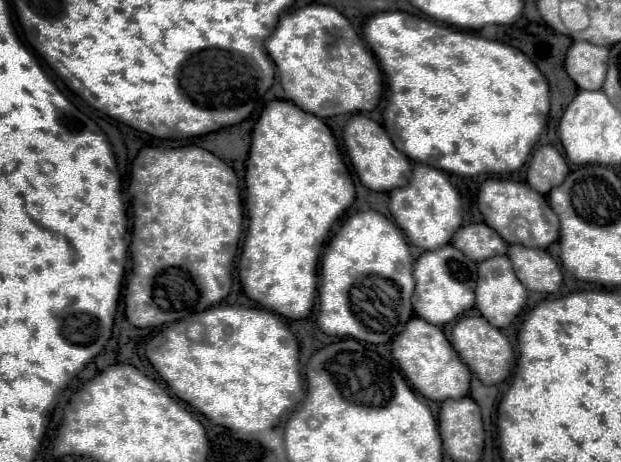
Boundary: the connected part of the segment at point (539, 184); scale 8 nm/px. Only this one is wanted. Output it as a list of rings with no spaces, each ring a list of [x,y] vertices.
[[[551,144],[537,148],[531,156],[527,170],[527,184],[535,188],[539,194],[547,194],[551,188],[563,184],[569,174],[569,166],[559,150]]]

